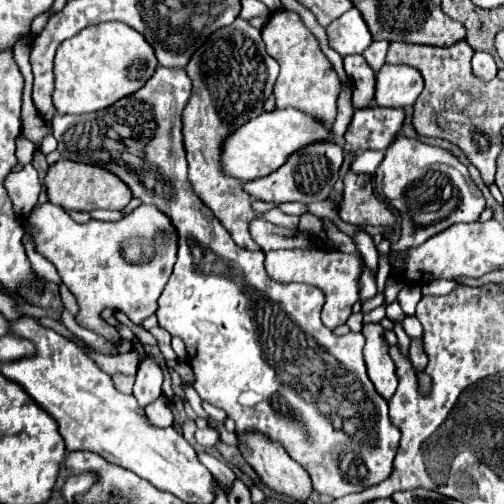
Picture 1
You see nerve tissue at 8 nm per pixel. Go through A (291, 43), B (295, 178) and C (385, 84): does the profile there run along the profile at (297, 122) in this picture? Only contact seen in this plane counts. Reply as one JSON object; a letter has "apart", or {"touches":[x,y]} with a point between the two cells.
{"A":{"touches":[306,114]},"B":{"touches":[286,159]},"C":"apart"}

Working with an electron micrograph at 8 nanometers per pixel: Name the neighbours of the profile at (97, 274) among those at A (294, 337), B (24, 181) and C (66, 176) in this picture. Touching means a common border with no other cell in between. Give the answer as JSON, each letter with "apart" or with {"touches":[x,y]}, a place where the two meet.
{"A":{"touches":[177,246]},"B":{"touches":[30,209]},"C":{"touches":[58,206]}}

